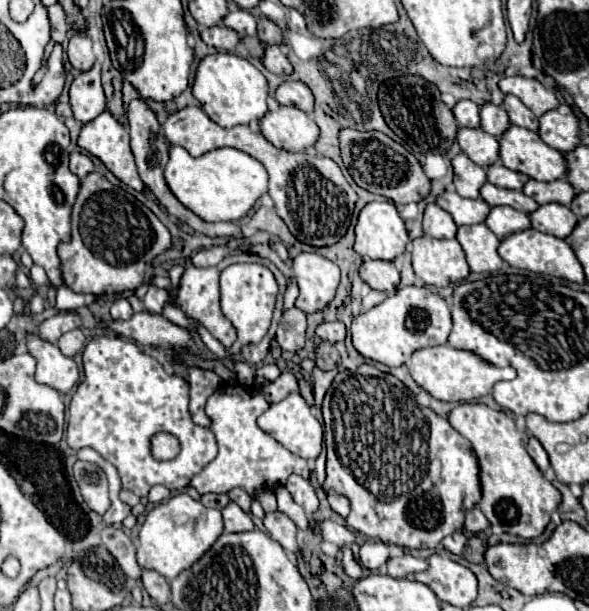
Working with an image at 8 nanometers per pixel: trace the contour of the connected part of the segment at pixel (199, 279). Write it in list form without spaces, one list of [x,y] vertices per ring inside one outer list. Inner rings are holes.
[[[233,254],[233,256],[225,256],[217,266],[211,266],[211,268],[198,268],[195,267],[190,259],[187,259],[184,265],[183,276],[181,276],[181,282],[179,282],[179,294],[177,294],[177,306],[187,314],[191,316],[193,320],[197,320],[199,324],[203,324],[225,348],[231,348],[231,345],[237,340],[237,334],[233,324],[221,314],[221,308],[219,308],[219,274],[229,266],[229,264],[235,264],[235,262],[259,262],[263,266],[267,266],[275,278],[277,278],[277,284],[279,284],[279,294],[277,294],[277,306],[275,306],[275,314],[273,314],[273,322],[271,322],[271,328],[267,332],[267,336],[257,344],[257,346],[245,346],[243,348],[243,358],[249,362],[249,364],[259,364],[267,352],[269,352],[269,342],[271,338],[275,336],[275,330],[277,330],[277,324],[279,324],[279,318],[281,318],[281,312],[283,312],[283,294],[287,290],[287,278],[285,274],[267,258],[261,258],[257,254]]]

